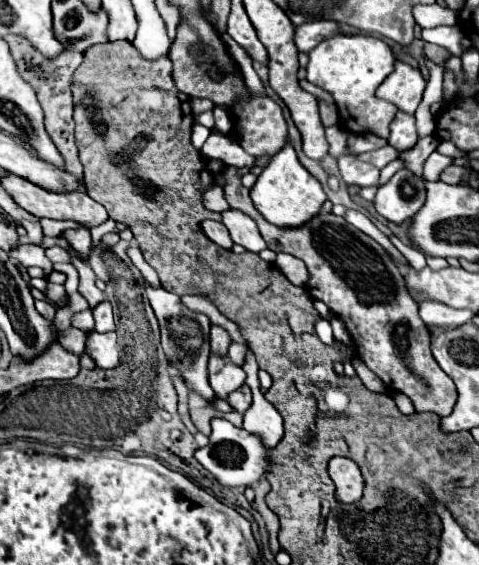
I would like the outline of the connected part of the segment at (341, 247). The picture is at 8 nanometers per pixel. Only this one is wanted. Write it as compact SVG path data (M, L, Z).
M225 167L223 173L227 175L227 185L223 187L227 203L253 217L271 251L291 253L305 262L311 273L305 287L307 293L323 301L335 317L345 323L363 363L383 379L389 389L405 393L413 401L415 411L431 411L441 417L449 415L457 401L457 389L453 381L437 369L437 361L433 361L429 349L429 329L421 321L417 303L389 253L369 235L347 223L345 217L325 209L313 217L313 221L301 225L301 229L277 229L257 213L249 197L250 189L241 185L235 167Z

